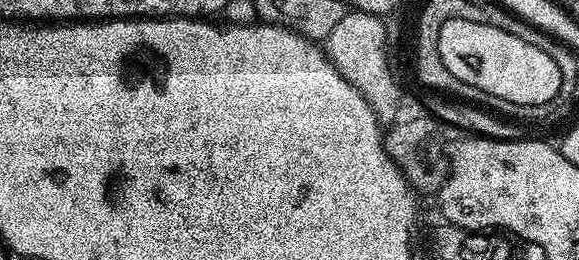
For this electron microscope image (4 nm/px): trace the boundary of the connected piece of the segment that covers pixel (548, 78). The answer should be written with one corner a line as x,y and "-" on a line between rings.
458,16
455,21
449,22
449,26
445,26
445,34
441,34
439,56
443,62
449,62
456,78
468,80
478,88
492,88
496,93
506,93
509,98
518,97
520,101
535,104
553,94
561,73
544,48
524,42
516,38
516,33
496,24
469,18

